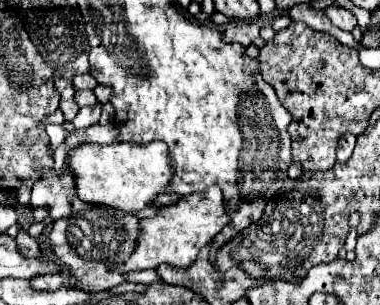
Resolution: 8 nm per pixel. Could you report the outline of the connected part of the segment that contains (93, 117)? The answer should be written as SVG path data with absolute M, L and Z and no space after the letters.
M95 104L95 106L83 106L77 116L73 118L73 126L79 130L79 128L89 128L93 124L99 122L99 116L101 116L101 104Z

